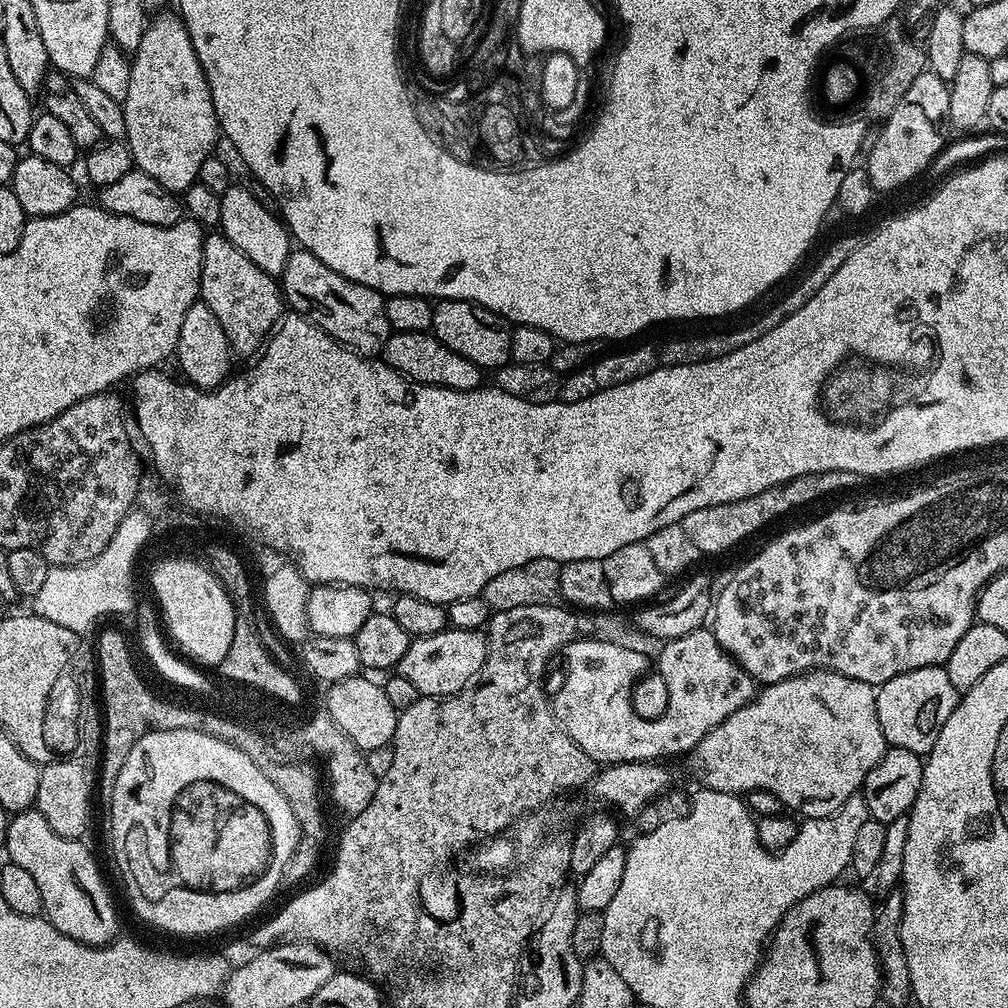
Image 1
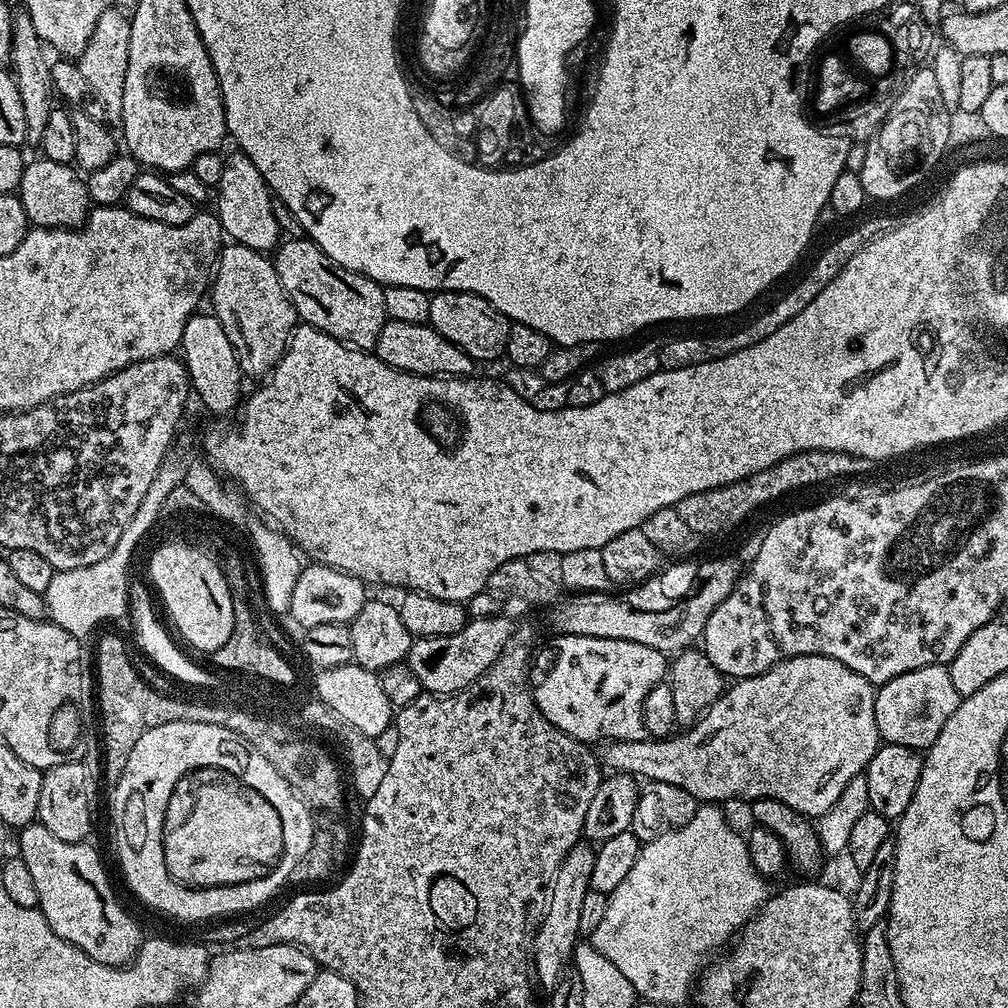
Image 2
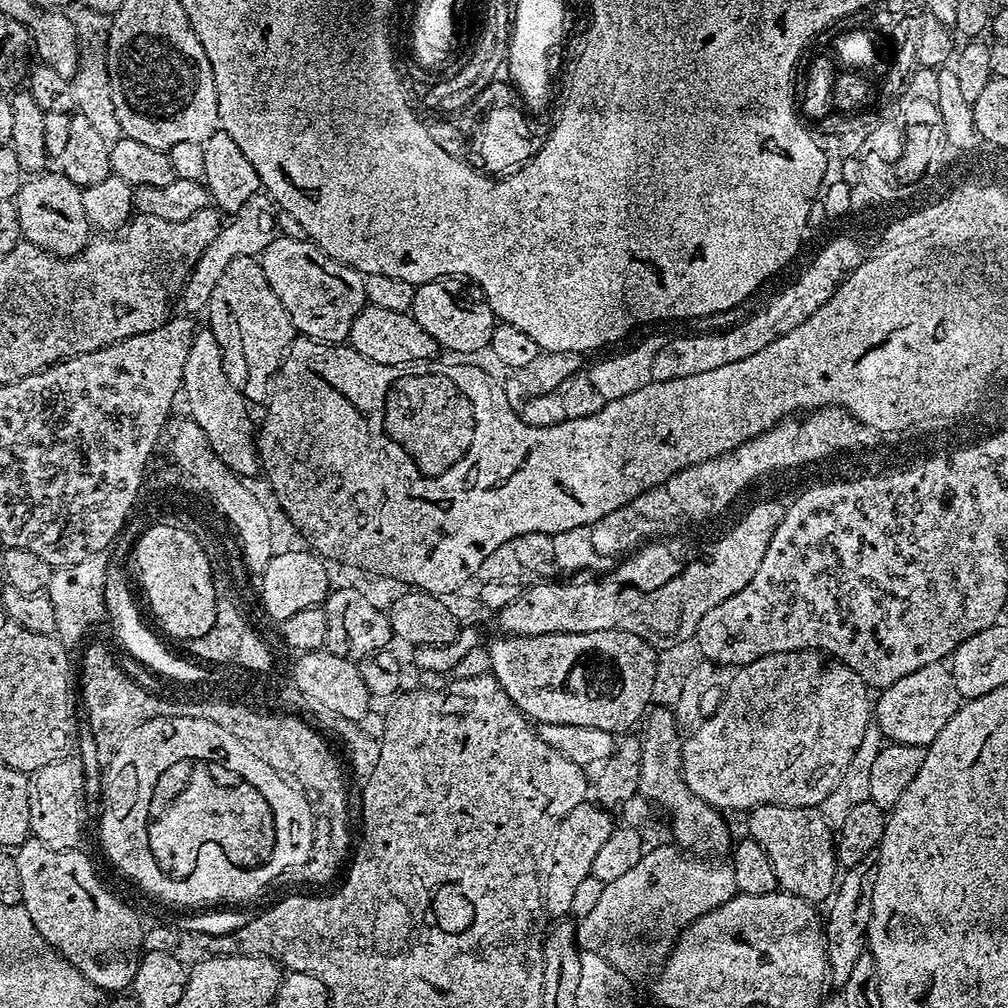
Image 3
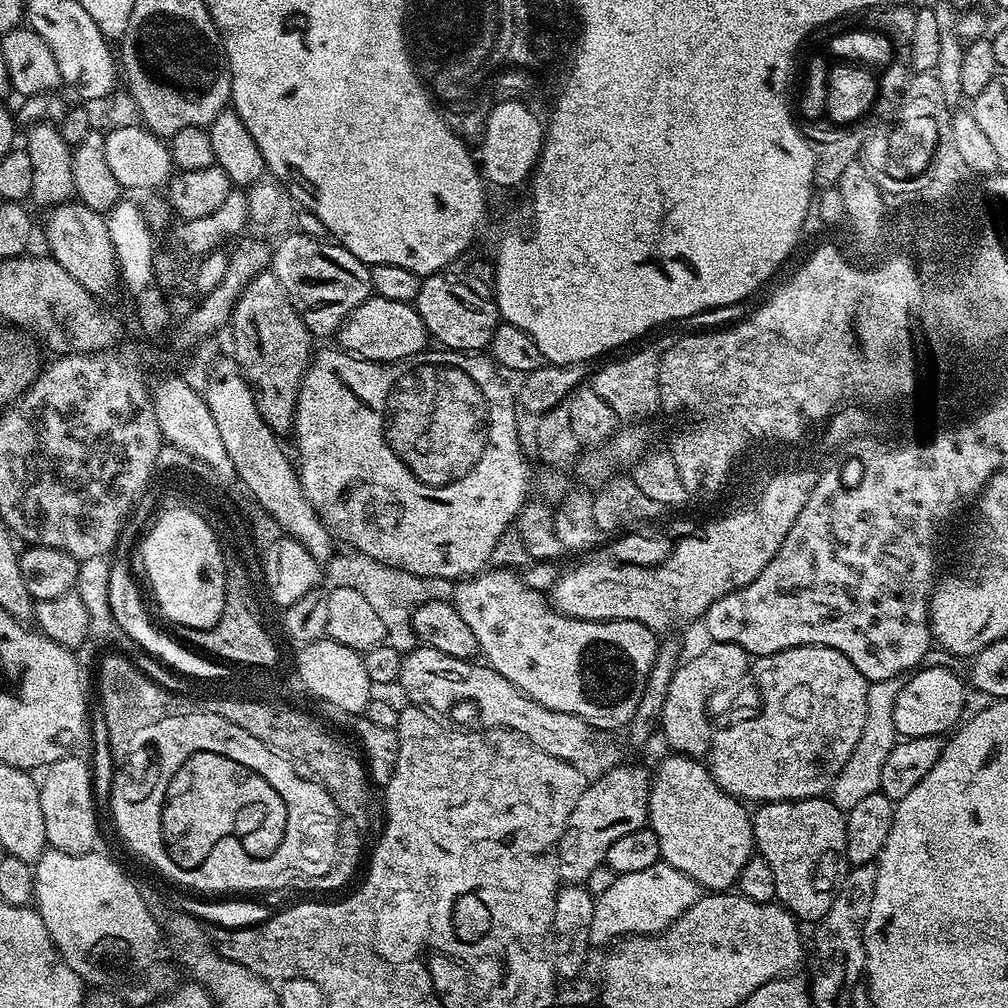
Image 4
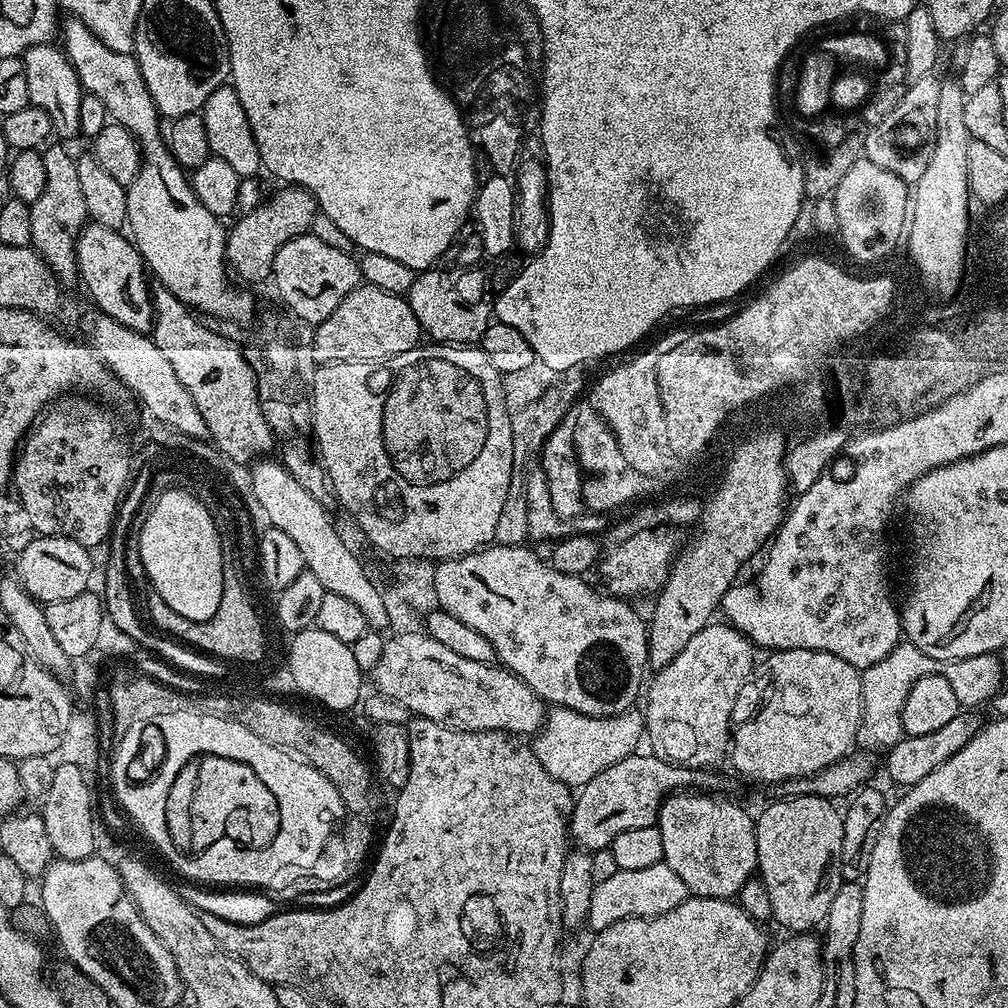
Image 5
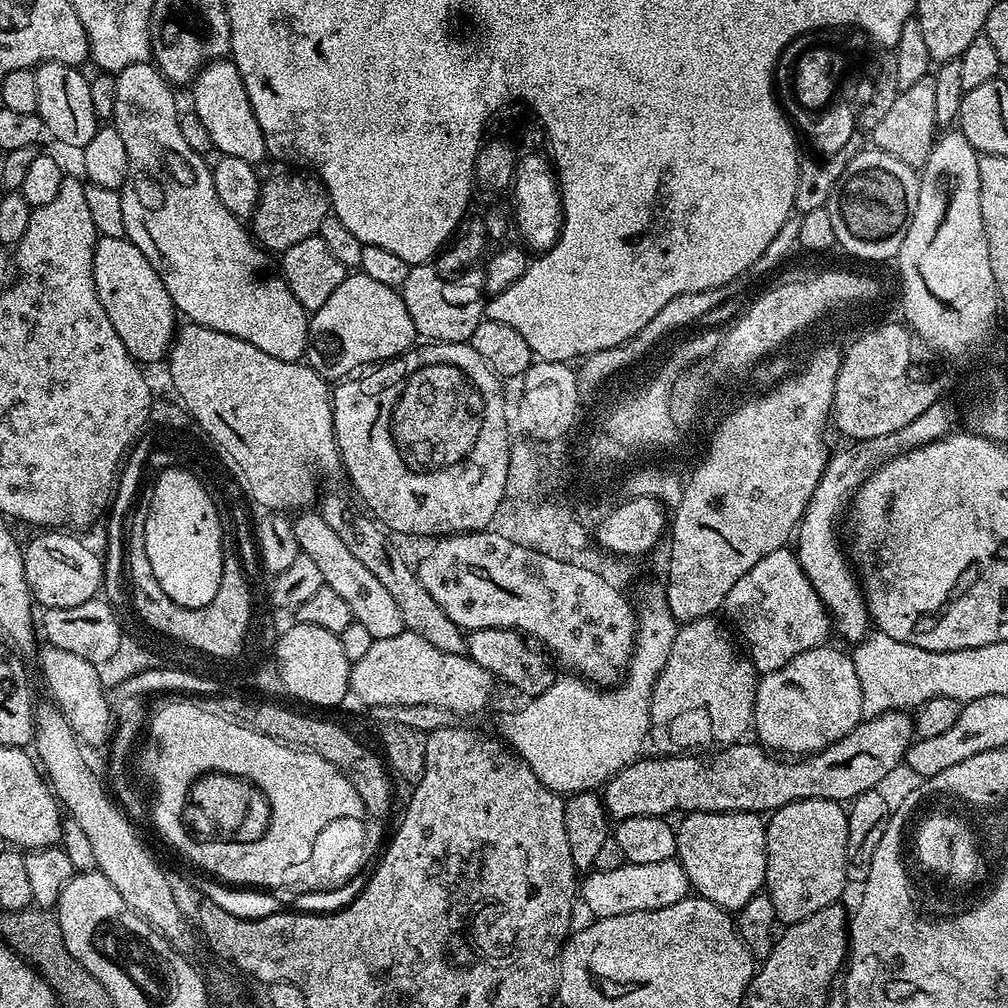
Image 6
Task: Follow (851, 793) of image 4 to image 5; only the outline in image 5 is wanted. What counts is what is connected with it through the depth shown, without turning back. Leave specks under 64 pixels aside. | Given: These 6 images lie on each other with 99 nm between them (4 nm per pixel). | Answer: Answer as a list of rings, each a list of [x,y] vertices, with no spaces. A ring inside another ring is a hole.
[[[901,642],[882,662],[874,662],[874,666],[863,669],[862,682],[862,718],[858,726],[856,744],[861,749],[893,748],[902,738],[902,706],[906,706],[906,696],[920,678],[942,675],[948,679],[950,686],[954,686],[954,694],[958,694],[961,706],[972,708],[974,704],[984,705],[1001,691],[1000,683],[1004,680],[1004,668],[1000,665],[999,655],[987,652],[978,654],[974,658],[961,660],[935,660],[930,654],[922,654],[912,644]]]

